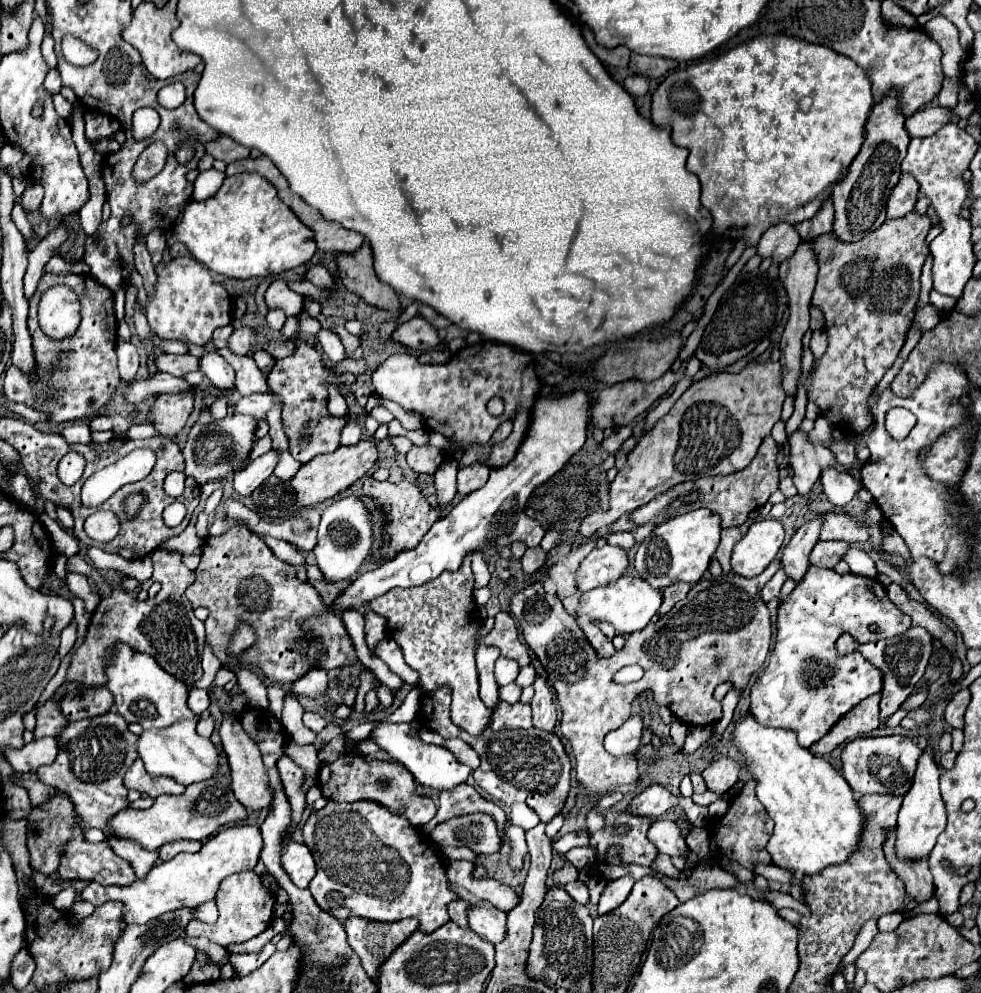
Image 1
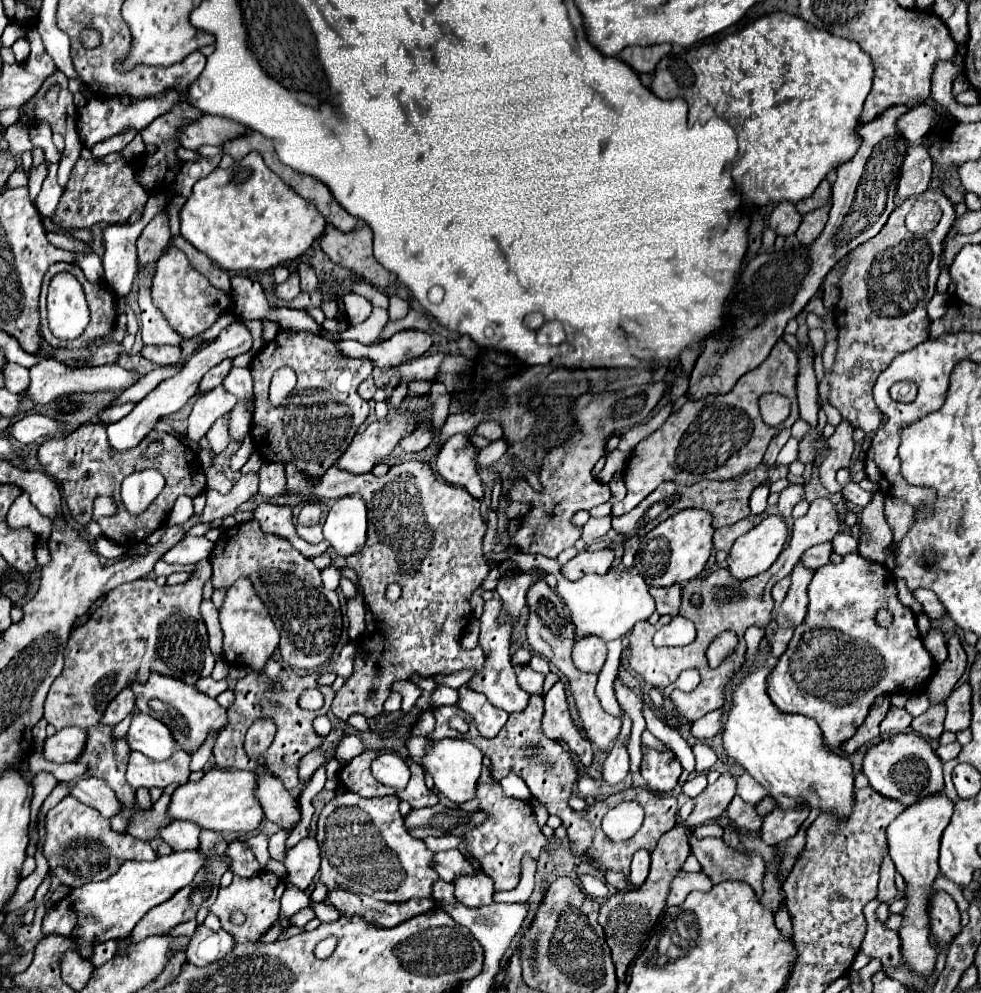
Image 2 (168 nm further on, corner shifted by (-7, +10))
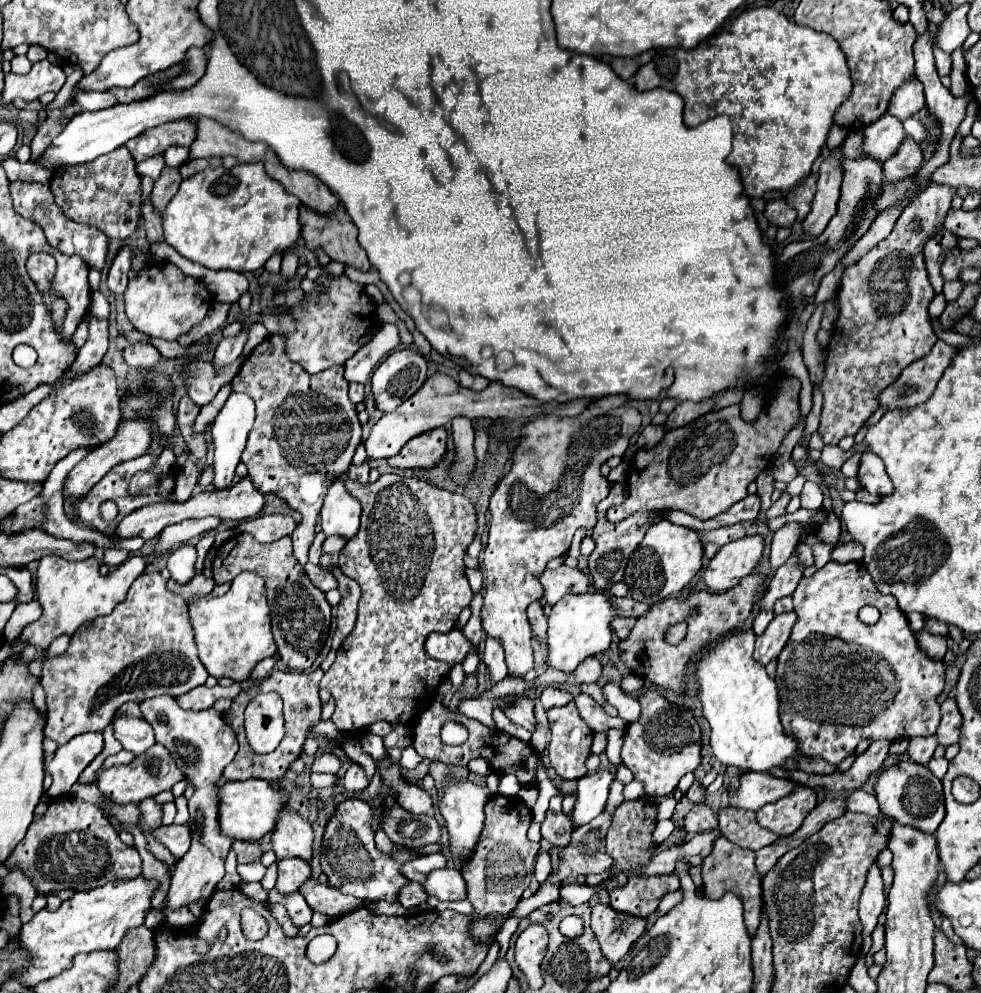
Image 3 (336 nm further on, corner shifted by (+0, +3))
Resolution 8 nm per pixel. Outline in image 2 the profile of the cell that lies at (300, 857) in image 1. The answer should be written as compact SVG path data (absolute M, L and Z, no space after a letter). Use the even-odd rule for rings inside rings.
M305 837L301 839L293 849L287 851L285 857L285 867L287 867L287 875L289 875L289 883L295 885L297 889L307 889L315 875L319 873L319 845L315 839Z

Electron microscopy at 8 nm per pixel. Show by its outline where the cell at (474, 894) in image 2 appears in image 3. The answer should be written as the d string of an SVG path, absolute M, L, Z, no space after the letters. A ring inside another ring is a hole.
M440 868L432 870L422 882L424 892L428 896L436 896L444 902L448 900L464 900L466 898L466 882L456 868Z

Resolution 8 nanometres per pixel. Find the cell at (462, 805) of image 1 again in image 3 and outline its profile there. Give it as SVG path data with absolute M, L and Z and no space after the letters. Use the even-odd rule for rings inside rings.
M494 796L486 804L486 826L482 830L480 842L472 858L462 864L462 876L468 886L468 900L476 918L506 918L520 902L524 890L530 886L534 862L540 850L540 844L530 842L526 836L530 822L530 808L518 796Z

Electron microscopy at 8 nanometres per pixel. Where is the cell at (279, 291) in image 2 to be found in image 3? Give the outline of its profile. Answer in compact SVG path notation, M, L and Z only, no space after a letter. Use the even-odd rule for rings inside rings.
M286 252L284 258L282 258L282 274L286 278L294 278L296 268L298 268L298 256L292 254L292 252Z

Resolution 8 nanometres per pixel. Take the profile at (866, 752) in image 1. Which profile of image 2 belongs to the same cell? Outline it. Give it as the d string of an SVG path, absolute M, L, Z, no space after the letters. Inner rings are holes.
M897 733L889 739L867 749L863 757L863 775L869 779L871 787L885 797L895 797L903 805L913 805L927 795L943 789L941 759L935 755L931 745L917 733Z

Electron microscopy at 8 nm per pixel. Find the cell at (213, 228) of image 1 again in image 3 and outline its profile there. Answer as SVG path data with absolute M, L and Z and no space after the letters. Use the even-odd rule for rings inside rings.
M238 164L232 170L206 168L186 180L182 180L178 192L172 196L170 204L162 212L164 240L176 248L184 258L210 268L210 270L234 270L234 272L254 272L266 264L274 252L288 250L300 236L298 222L300 200L288 194L280 182L272 180L264 172L264 164Z

